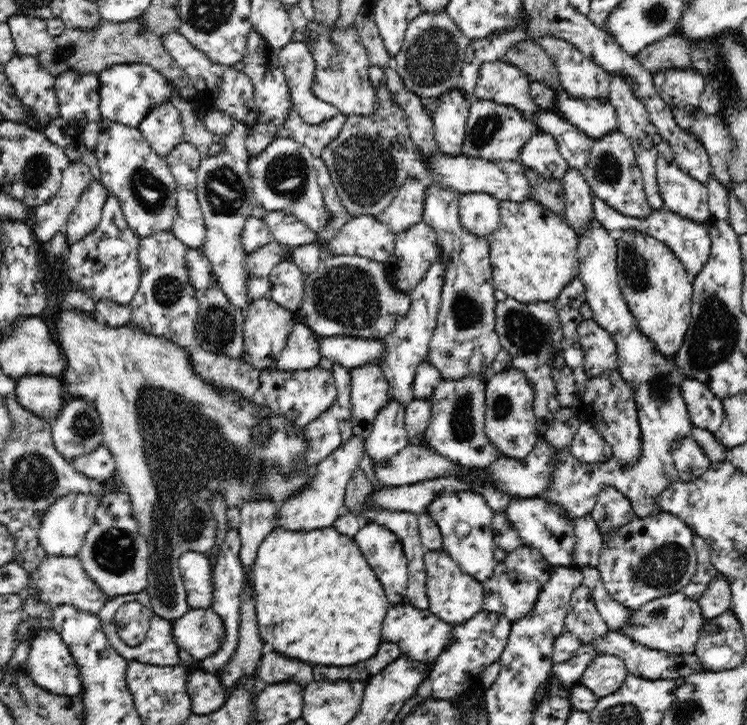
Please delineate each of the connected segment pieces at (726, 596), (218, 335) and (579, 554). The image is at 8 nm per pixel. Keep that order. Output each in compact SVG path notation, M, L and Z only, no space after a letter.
M717 572L716 578L708 584L708 588L697 602L704 619L716 618L730 610L731 590L727 578L721 572Z
M213 280L210 288L206 292L199 292L198 315L197 315L197 334L202 348L208 352L226 354L232 358L239 359L245 354L243 334L245 330L245 313L240 312L239 308L232 306L226 295Z
M589 514L574 520L573 523L576 535L576 546L572 554L574 562L582 567L597 568L600 552L604 548L604 537Z

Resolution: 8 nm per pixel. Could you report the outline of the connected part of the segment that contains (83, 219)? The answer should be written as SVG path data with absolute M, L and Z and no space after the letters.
M92 181L68 218L65 235L68 245L74 245L78 240L94 231L102 220L102 208L108 198L108 190L102 182Z

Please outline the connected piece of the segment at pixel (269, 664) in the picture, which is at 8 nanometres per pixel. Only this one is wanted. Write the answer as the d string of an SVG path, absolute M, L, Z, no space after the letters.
M276 651L265 653L261 656L258 669L258 680L263 685L294 682L305 687L314 682L312 665L300 660L284 658Z

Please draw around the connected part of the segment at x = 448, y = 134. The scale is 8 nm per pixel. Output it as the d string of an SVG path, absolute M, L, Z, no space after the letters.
M459 88L439 96L433 114L433 131L439 152L462 155L467 116L473 100L465 98Z

